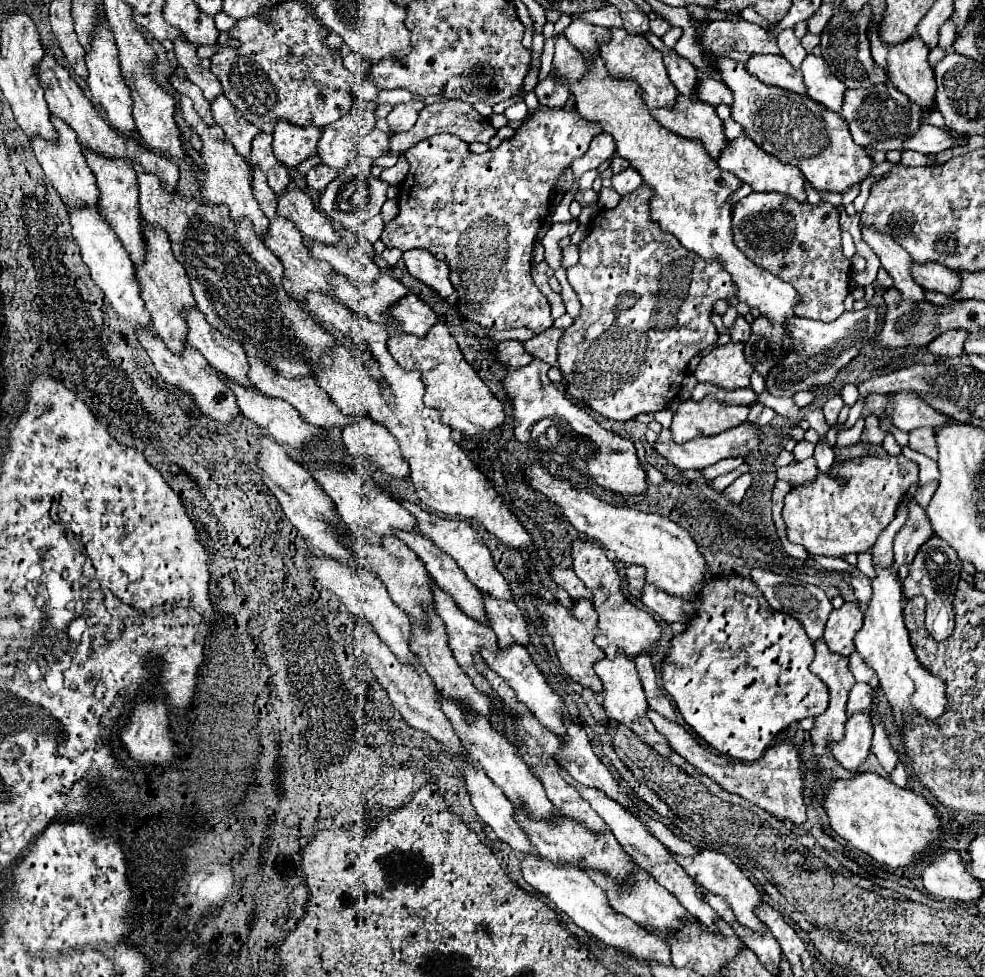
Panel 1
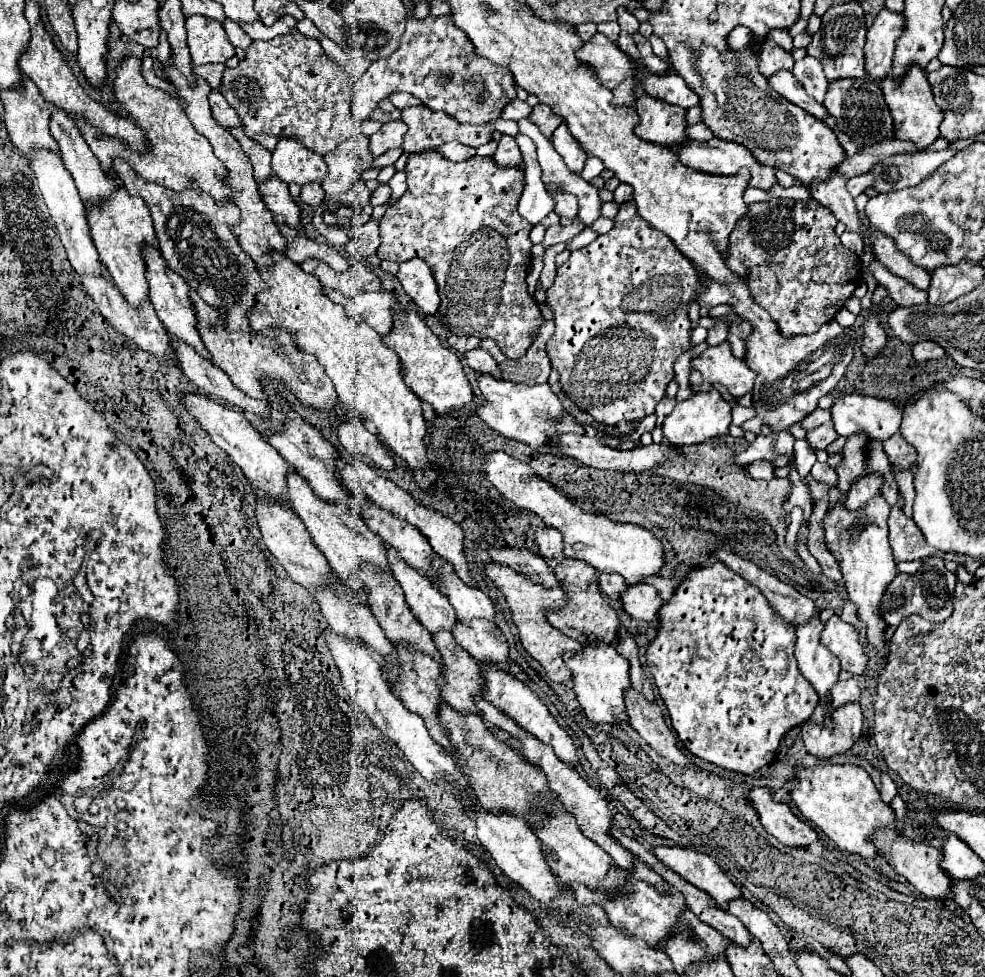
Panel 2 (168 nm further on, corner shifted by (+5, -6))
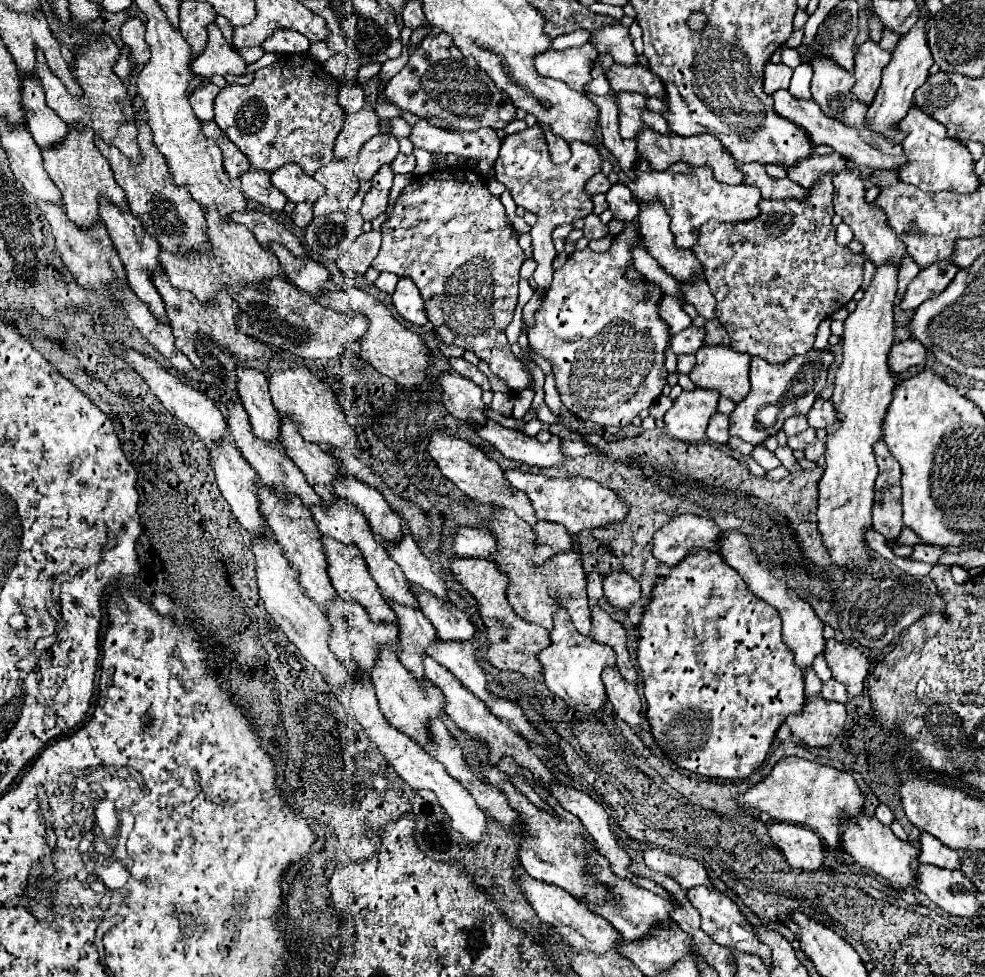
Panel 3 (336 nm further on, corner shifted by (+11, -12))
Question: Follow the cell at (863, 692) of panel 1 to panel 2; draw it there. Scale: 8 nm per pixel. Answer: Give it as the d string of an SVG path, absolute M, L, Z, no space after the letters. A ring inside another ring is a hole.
M851 678L845 682L837 682L837 686L833 686L833 698L831 698L831 706L833 708L841 708L849 702L857 702L861 696L861 688L859 688L859 680Z

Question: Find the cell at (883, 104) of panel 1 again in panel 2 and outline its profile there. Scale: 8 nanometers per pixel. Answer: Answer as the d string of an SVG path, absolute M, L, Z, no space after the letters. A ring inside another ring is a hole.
M845 78L841 82L831 82L829 92L825 96L823 106L827 112L835 118L835 124L841 132L845 132L857 146L867 146L867 144L877 144L885 138L893 138L893 118L891 110L887 108L883 100L883 92L879 88L879 82L873 78Z

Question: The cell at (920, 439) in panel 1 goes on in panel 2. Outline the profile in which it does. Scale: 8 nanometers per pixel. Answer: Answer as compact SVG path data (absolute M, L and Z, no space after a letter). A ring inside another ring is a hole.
M895 434L893 438L885 440L883 448L889 456L889 462L895 462L901 468L909 468L911 462L917 460L917 450L909 442L905 442L905 438L901 434Z

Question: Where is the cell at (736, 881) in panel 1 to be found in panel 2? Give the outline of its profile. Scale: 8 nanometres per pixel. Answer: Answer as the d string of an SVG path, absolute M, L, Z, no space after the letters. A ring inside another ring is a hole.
M659 846L653 852L661 862L665 862L665 866L669 866L681 878L705 890L721 910L727 910L731 900L741 898L741 890L723 874L723 870L715 864L711 856L687 848L665 846Z

